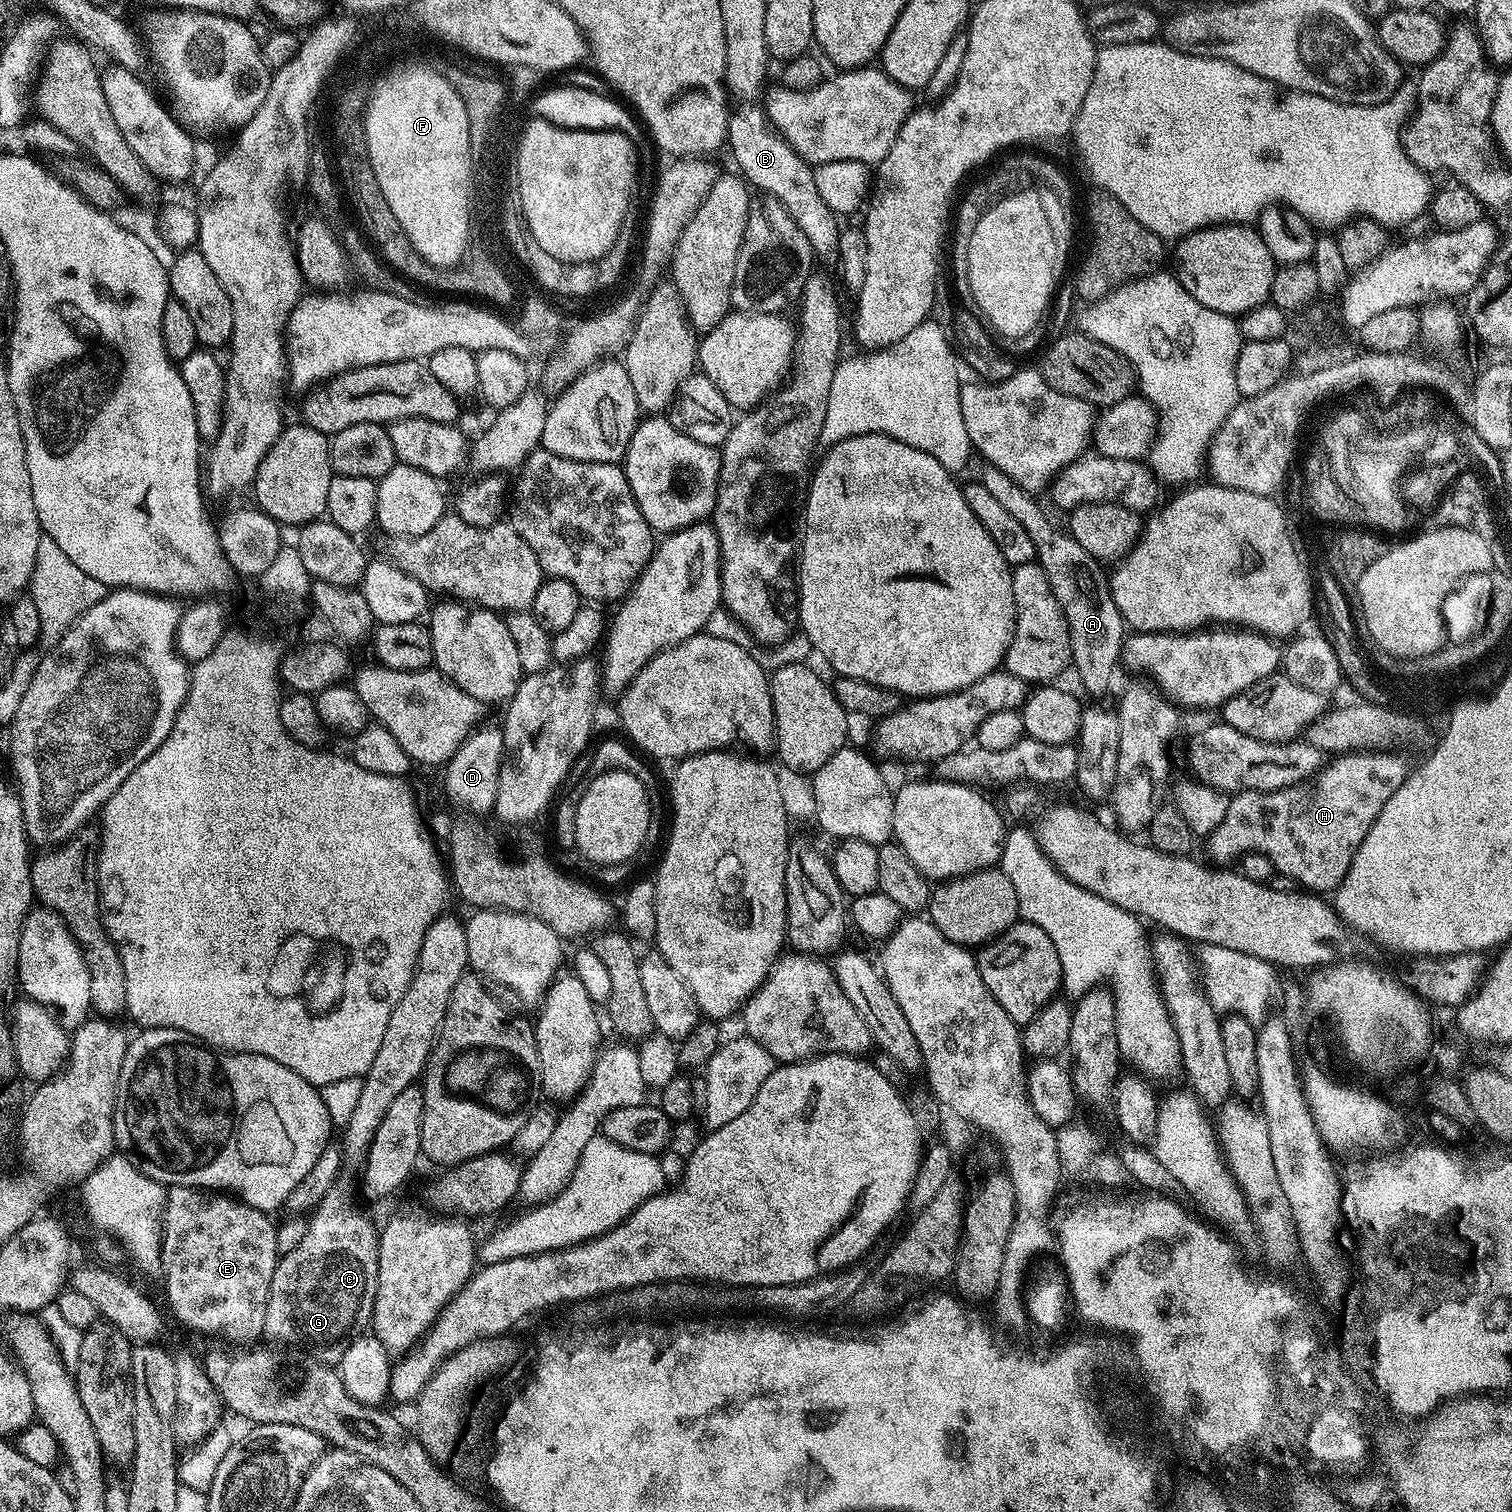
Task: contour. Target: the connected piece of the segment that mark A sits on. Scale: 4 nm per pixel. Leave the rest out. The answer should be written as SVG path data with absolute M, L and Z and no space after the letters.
M985 463L984 469L978 476L978 483L986 486L986 490L994 497L995 500L1003 506L1009 514L1014 514L1014 518L1018 518L1018 523L1026 529L1026 534L1030 534L1030 542L1034 542L1036 547L1035 563L1046 574L1046 582L1050 586L1050 590L1054 594L1054 598L1058 602L1058 606L1062 610L1062 614L1066 618L1066 626L1070 634L1070 650L1072 658L1071 667L1076 667L1076 672L1080 675L1080 680L1084 683L1084 688L1088 692L1093 692L1093 697L1100 698L1100 695L1107 690L1112 684L1112 675L1116 672L1116 664L1121 663L1122 653L1124 650L1124 638L1126 635L1126 625L1120 611L1114 606L1112 593L1108 591L1108 585L1102 579L1099 580L1101 565L1090 554L1086 554L1086 550L1082 550L1082 546L1078 546L1078 542L1074 542L1074 538L1063 527L1060 528L1036 505L1037 497L1033 493L1028 492L1022 486L1018 486L1018 482L1014 482L1014 478L1010 478L1010 474L1002 474L1002 470L998 470L993 464Z

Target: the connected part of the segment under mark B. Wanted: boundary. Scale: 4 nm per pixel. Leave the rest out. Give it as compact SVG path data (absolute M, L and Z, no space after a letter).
M763 103L740 104L731 109L726 148L727 151L732 151L732 156L740 167L737 168L739 175L743 176L757 193L778 198L778 202L786 206L790 218L794 218L802 234L806 234L813 253L835 253L842 228L841 225L836 225L837 217L818 194L813 165L802 159L784 141L784 135L769 120Z

